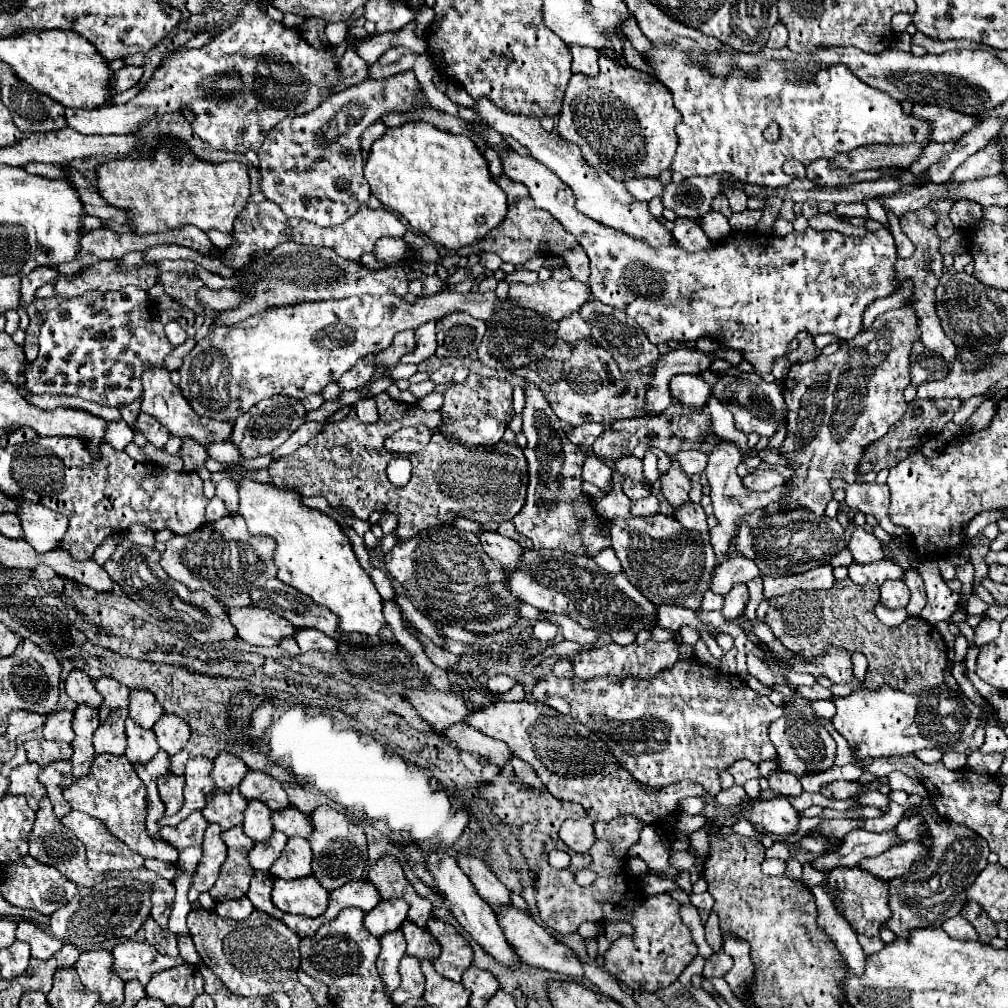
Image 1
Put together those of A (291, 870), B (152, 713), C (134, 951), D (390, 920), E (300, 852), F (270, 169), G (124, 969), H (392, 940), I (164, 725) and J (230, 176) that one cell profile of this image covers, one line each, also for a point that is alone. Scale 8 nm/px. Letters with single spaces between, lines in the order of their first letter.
A E
B
C G
D
F
H
I
J

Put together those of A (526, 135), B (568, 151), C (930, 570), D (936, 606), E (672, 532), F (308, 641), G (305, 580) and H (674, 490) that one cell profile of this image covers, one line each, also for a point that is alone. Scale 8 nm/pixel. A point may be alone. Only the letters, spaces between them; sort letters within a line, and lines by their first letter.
A B
C D
E
F
G
H

